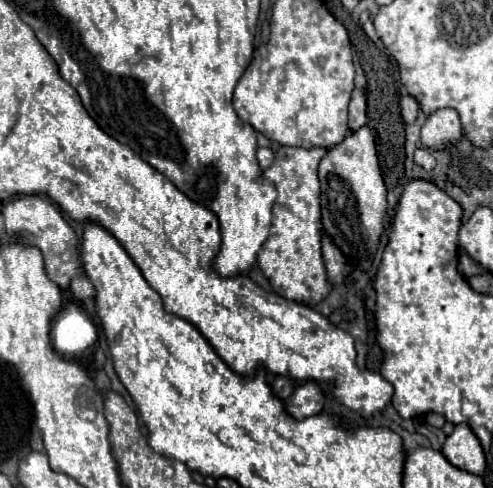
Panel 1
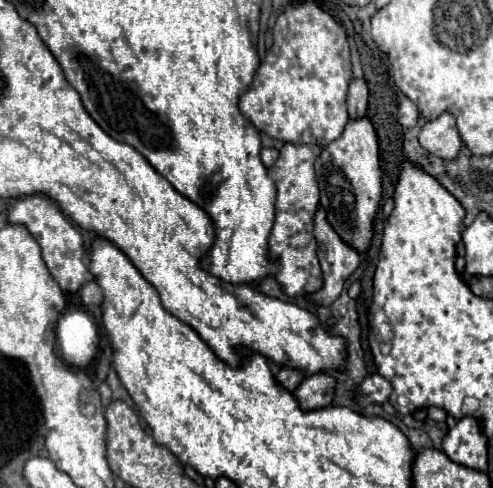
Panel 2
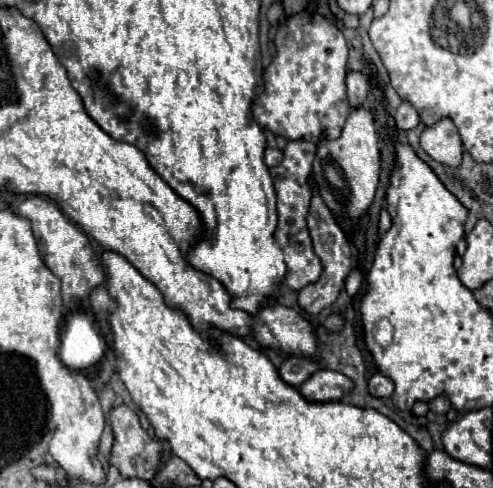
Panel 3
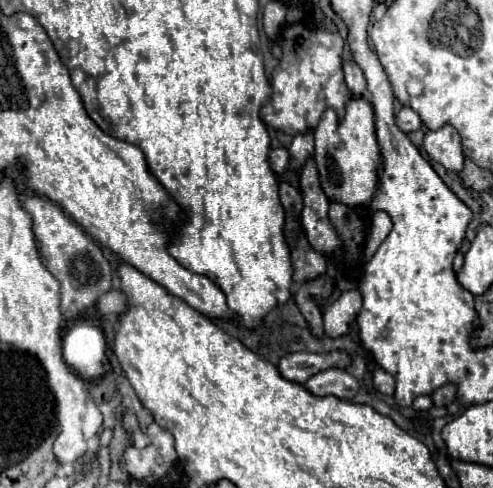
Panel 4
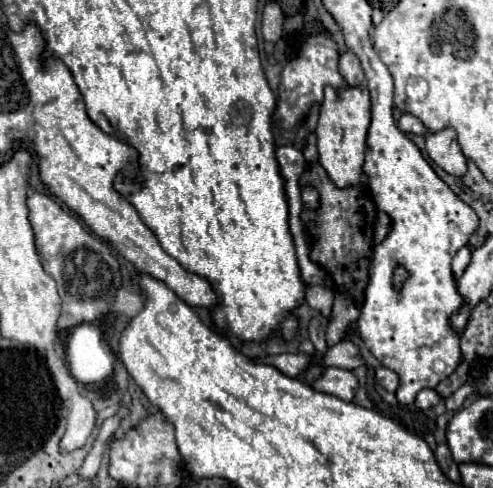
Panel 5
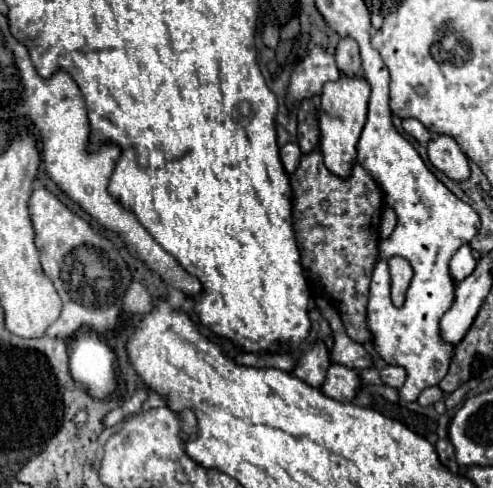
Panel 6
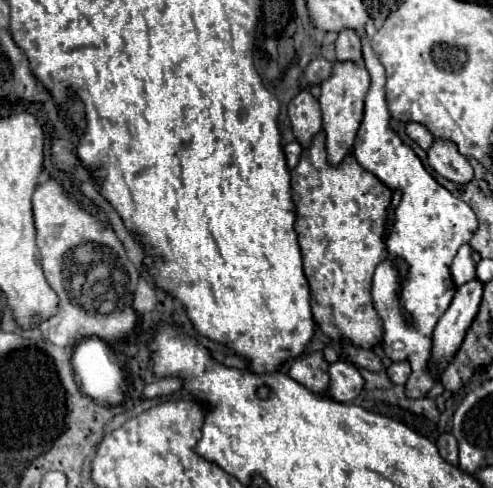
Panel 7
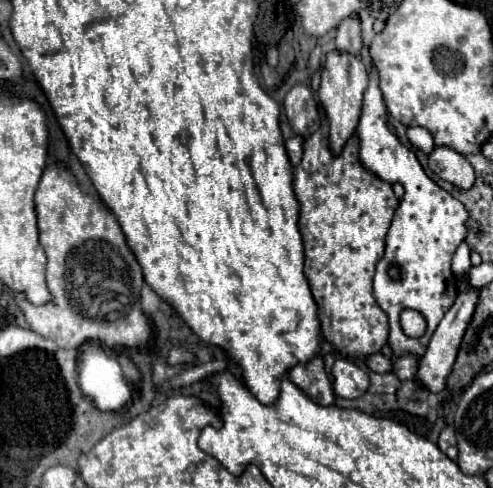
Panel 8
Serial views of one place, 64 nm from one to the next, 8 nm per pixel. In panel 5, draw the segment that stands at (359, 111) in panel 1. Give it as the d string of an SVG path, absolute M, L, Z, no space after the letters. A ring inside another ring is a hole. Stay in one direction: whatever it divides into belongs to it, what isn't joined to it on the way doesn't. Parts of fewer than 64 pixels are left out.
M346 50L340 56L340 74L346 78L346 82L350 86L364 86L366 84L366 78L364 78L364 72L362 72L362 66L360 66L360 60L350 50Z

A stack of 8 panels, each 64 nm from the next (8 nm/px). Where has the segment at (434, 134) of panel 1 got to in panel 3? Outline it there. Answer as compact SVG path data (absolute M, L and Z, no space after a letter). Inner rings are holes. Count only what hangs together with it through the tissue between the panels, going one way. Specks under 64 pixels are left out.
M450 118L426 126L420 136L420 146L442 164L460 164L462 160L462 140Z

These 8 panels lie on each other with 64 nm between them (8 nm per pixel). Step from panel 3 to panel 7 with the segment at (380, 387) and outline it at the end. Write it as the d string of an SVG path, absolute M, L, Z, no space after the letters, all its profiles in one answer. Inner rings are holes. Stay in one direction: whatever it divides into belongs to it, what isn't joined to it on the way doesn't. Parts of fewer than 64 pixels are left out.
M394 362L392 366L386 368L386 376L390 378L392 384L406 384L406 380L410 376L408 362Z

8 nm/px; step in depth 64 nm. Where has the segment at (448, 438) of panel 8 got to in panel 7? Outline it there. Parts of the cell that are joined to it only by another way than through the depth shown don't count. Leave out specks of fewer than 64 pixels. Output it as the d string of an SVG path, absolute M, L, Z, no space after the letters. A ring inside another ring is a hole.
M442 434L436 442L438 446L438 452L440 456L452 464L452 466L458 466L458 444L456 444L456 438L452 434Z

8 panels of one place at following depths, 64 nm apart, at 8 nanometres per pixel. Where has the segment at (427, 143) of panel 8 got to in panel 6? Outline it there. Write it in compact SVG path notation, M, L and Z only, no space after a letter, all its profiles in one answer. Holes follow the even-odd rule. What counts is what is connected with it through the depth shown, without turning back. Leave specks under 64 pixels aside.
M406 118L406 120L402 120L402 128L404 128L410 136L414 136L418 142L428 142L428 140L430 140L428 130L426 130L416 118Z

